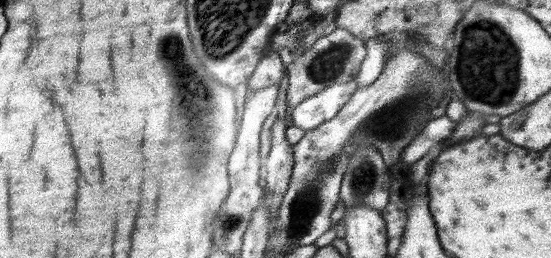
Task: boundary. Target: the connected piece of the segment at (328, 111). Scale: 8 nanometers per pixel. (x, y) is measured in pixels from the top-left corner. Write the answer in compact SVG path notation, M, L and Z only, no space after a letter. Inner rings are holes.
M355 79L322 88L292 109L292 124L305 131L319 127L338 114L357 88Z

